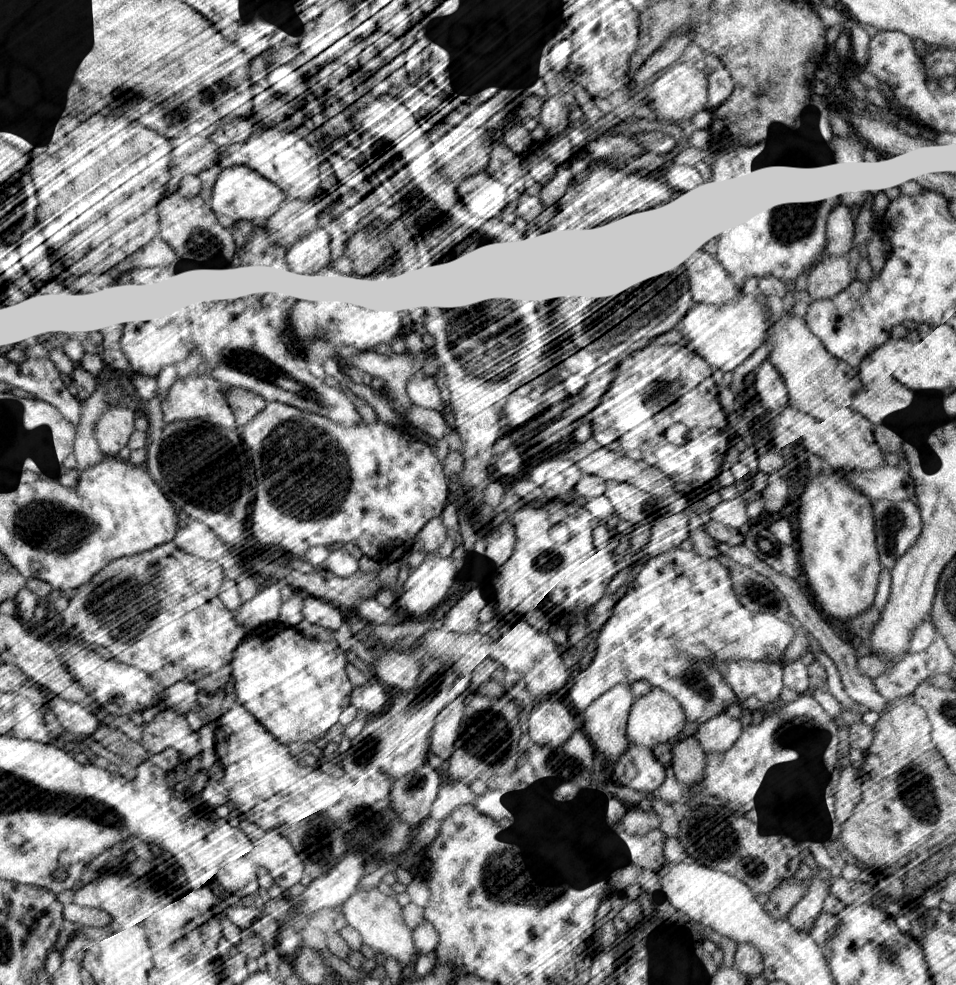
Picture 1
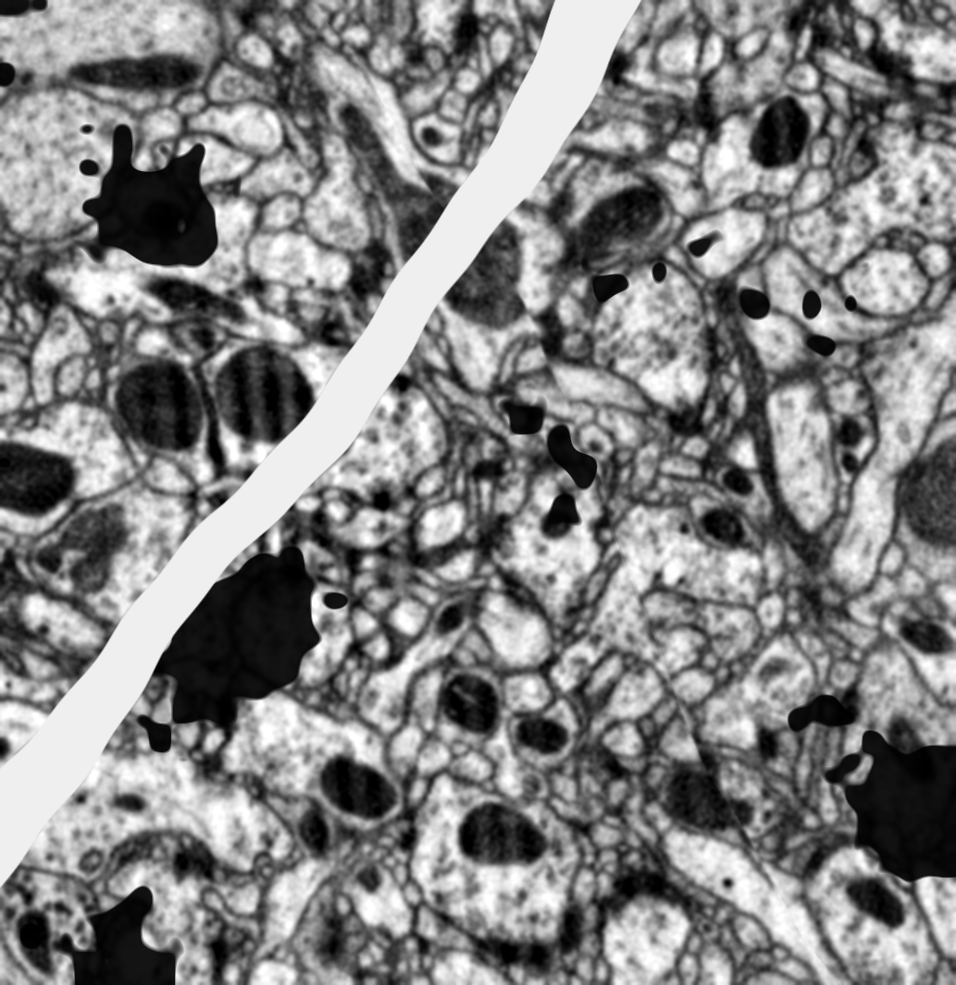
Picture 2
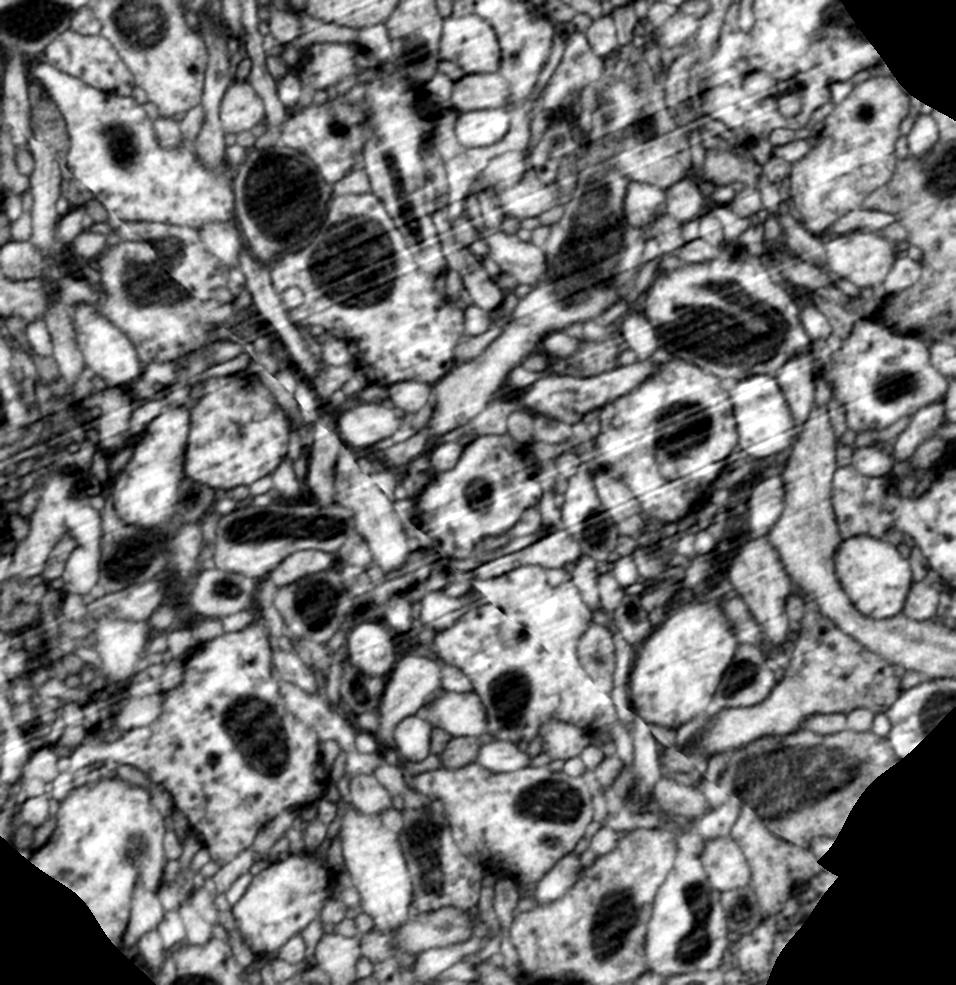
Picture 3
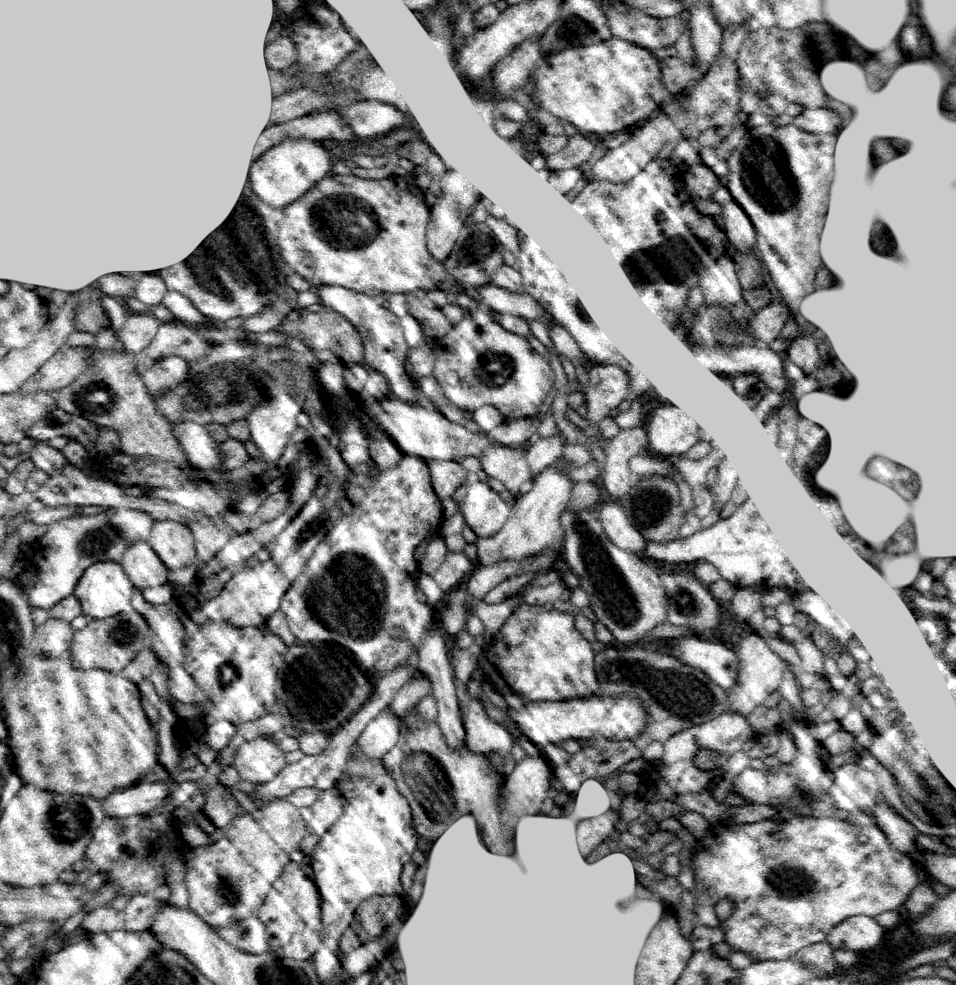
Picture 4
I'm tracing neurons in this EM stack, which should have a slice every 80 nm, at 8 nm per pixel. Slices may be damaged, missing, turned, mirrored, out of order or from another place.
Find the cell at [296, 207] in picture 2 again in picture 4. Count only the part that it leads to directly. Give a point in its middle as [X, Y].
[174, 542]

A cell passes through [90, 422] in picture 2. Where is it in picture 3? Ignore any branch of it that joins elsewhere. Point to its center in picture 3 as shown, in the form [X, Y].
[118, 161]

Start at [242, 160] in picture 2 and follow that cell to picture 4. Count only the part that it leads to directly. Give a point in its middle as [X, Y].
[104, 588]

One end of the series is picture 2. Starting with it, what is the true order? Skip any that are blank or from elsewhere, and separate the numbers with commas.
2, 1, 3, 4

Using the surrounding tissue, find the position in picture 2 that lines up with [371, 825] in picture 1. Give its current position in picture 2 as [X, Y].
[355, 789]

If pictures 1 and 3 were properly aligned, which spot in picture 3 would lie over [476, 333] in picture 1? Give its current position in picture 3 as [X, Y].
[582, 266]

